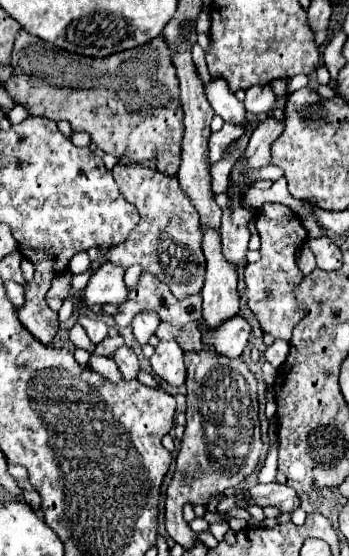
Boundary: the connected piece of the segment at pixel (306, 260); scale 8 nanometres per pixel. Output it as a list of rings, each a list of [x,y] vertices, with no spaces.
[[[304,243],[298,251],[298,267],[302,273],[310,273],[314,267],[316,267],[316,261],[314,261],[314,255],[312,251],[308,248],[308,244]]]

